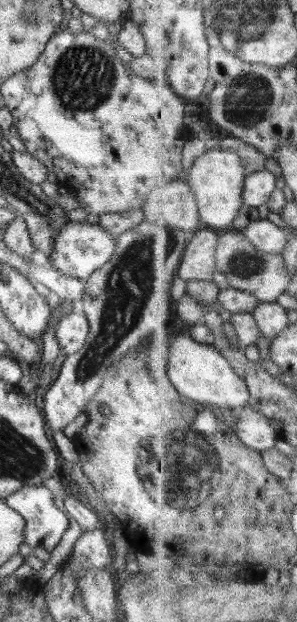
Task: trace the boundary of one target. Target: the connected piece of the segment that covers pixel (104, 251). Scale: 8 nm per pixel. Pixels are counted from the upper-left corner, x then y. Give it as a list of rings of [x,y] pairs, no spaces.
[[[69,222],[52,238],[54,252],[47,256],[49,264],[57,268],[63,276],[73,276],[79,280],[88,280],[95,270],[109,262],[116,249],[116,238],[99,223]]]

